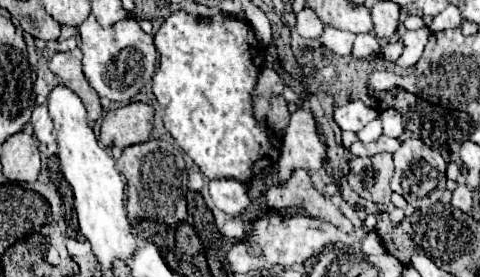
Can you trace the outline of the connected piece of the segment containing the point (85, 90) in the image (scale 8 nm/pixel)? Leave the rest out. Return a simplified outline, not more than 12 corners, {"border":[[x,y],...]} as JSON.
{"border":[[82,51],[54,53],[48,67],[86,105],[88,123],[102,115],[84,79]]}

